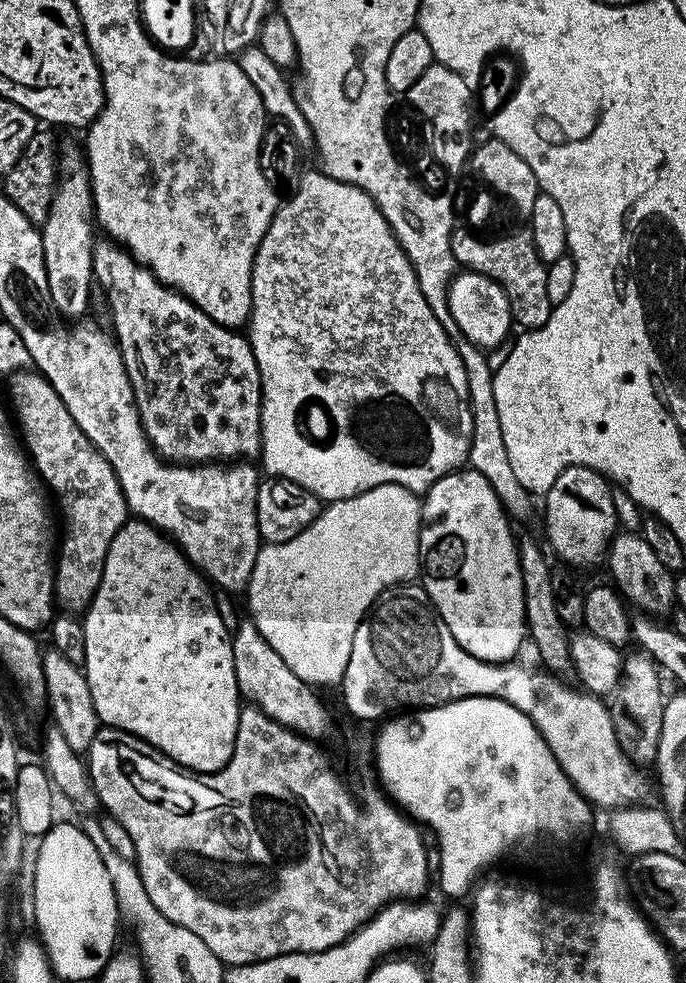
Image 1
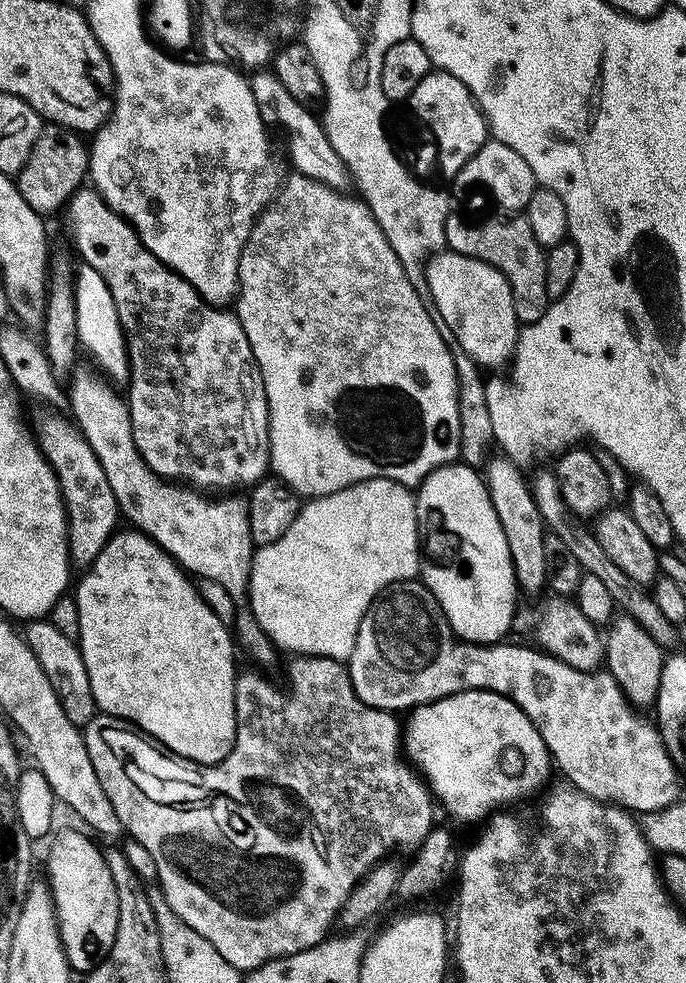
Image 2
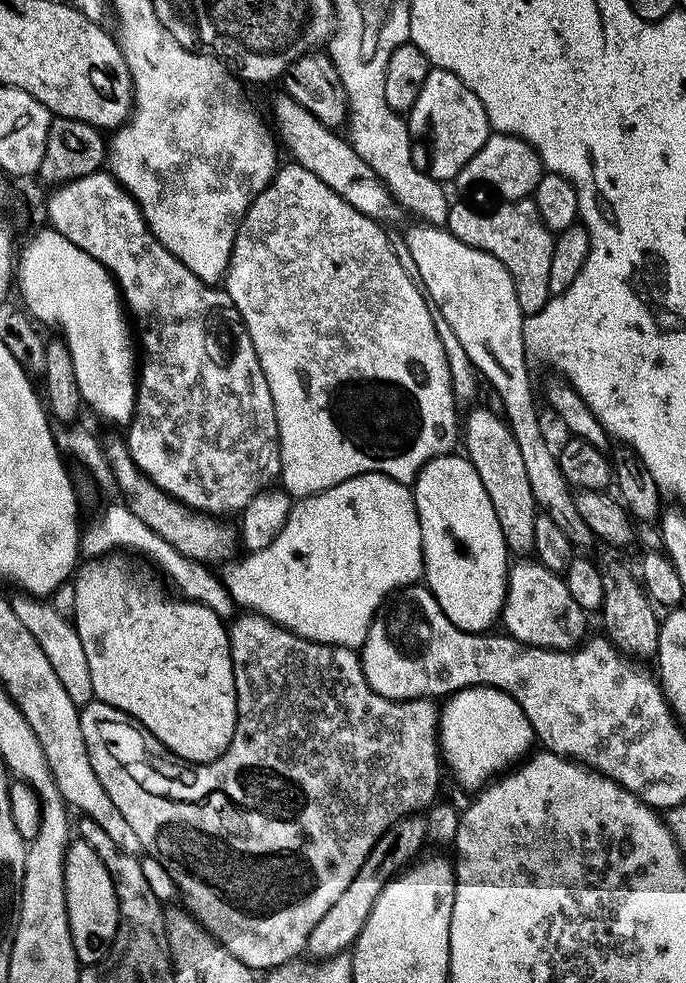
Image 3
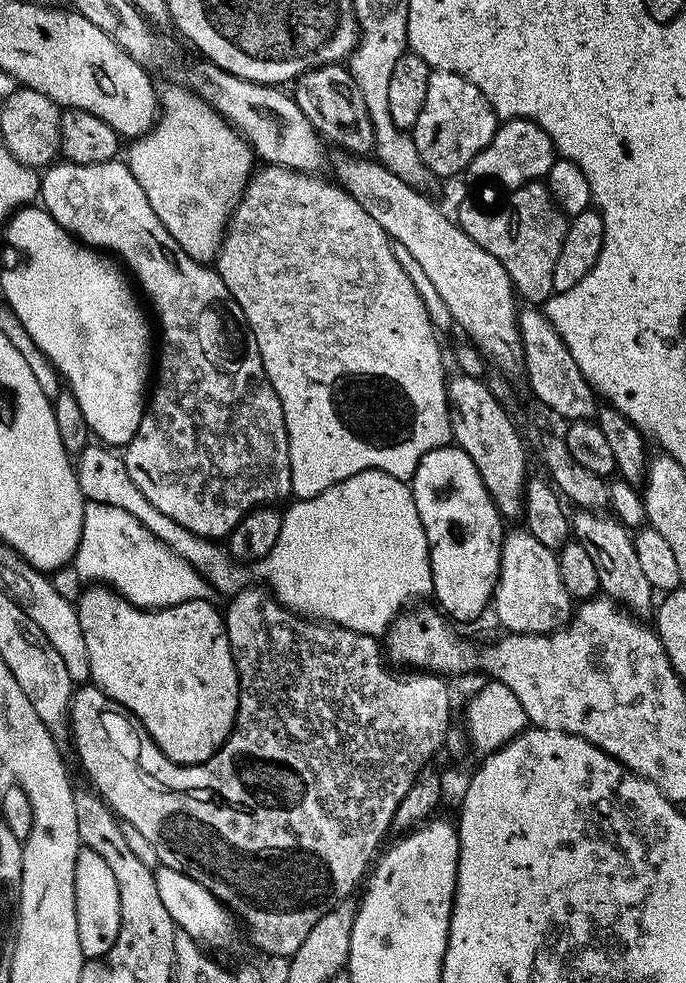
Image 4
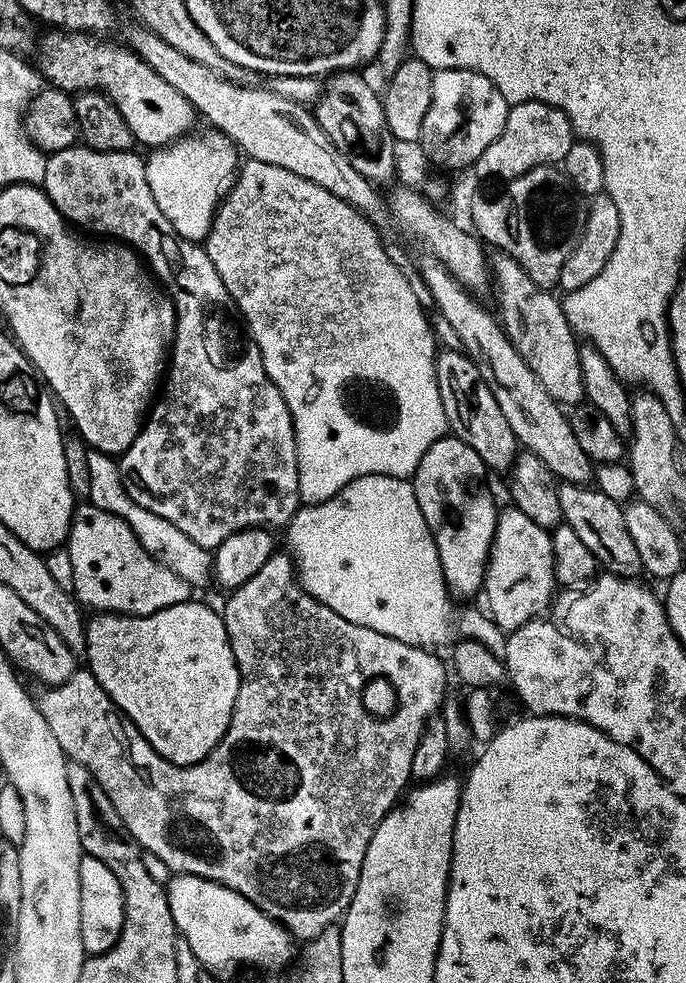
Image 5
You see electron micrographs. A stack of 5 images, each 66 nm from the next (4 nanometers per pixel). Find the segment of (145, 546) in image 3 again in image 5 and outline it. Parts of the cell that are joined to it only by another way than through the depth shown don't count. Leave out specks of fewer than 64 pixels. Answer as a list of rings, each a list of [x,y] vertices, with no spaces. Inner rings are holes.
[[[89,502],[75,507],[66,547],[73,563],[73,595],[81,607],[92,609],[89,611],[149,616],[193,599],[192,585],[154,559],[124,519]]]

